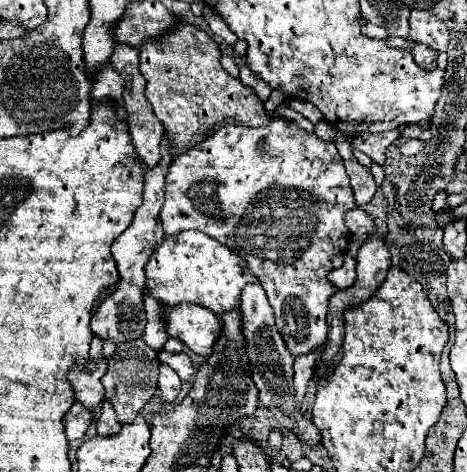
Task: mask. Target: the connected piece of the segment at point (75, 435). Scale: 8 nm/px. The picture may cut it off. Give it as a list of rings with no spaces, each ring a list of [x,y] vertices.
[[[74,404],[68,414],[64,416],[64,430],[66,430],[66,438],[70,442],[82,438],[82,434],[86,434],[90,422],[92,422],[92,412],[88,408],[84,408],[82,404]]]

